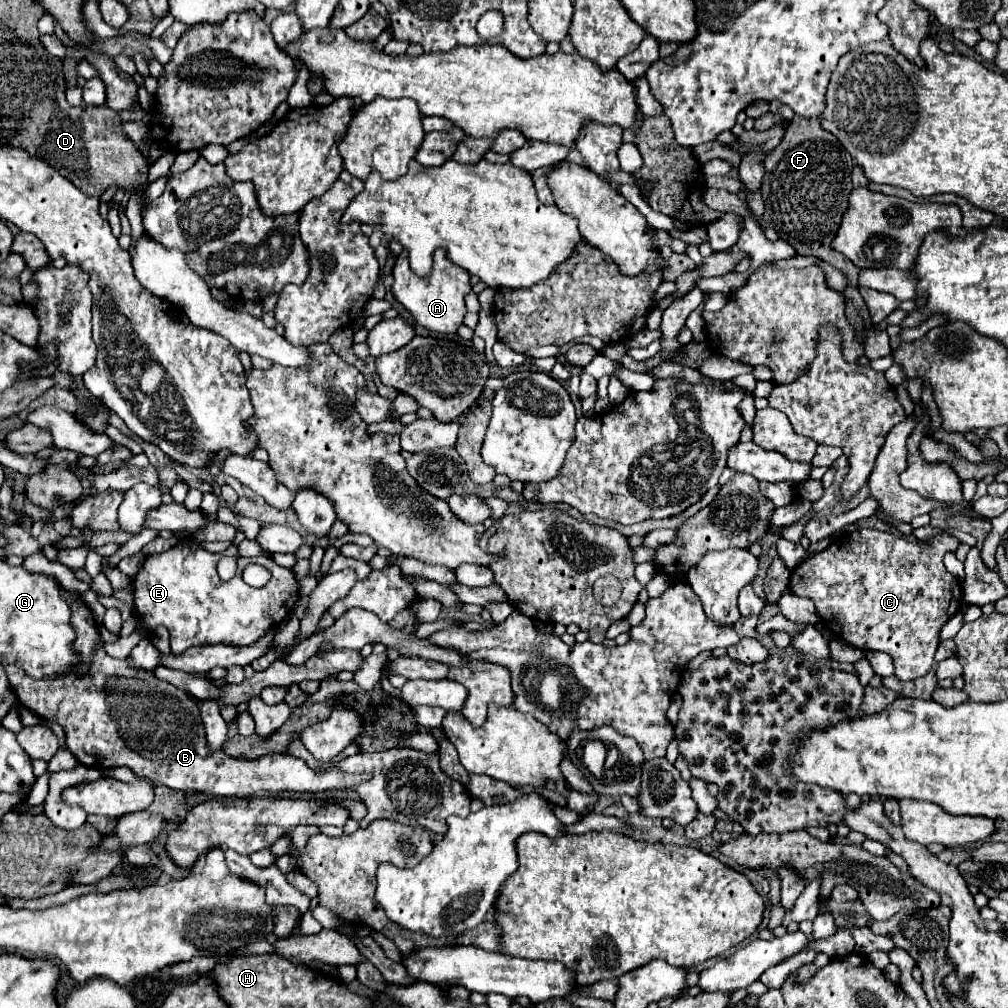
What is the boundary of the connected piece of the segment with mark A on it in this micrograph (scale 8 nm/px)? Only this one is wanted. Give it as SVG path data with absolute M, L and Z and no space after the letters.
M442 249L434 253L434 271L430 277L420 279L412 273L408 265L408 255L406 251L398 255L394 271L392 271L394 283L392 283L392 293L400 305L404 305L406 311L412 313L416 323L432 333L442 333L442 335L456 335L458 327L464 323L464 315L468 313L464 305L464 297L472 291L470 285L470 273L458 265L454 265Z

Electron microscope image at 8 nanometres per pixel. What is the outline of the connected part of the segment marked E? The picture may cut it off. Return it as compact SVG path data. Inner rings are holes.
M178 543L164 553L154 553L150 557L146 557L142 569L134 577L134 605L138 611L138 619L150 631L156 631L156 627L160 627L160 625L166 627L170 633L170 647L172 647L174 655L182 655L190 647L216 645L216 643L248 645L248 643L256 641L258 637L262 637L270 627L276 627L284 619L288 619L292 615L296 601L298 601L298 581L296 581L292 569L284 569L284 567L276 565L270 557L240 557L236 545L230 545L222 553L210 553L206 549L200 549L196 543ZM226 555L236 555L236 559L238 559L238 571L230 581L222 581L216 571L218 561ZM250 563L258 563L272 573L270 581L260 589L250 587L242 581L242 569Z

